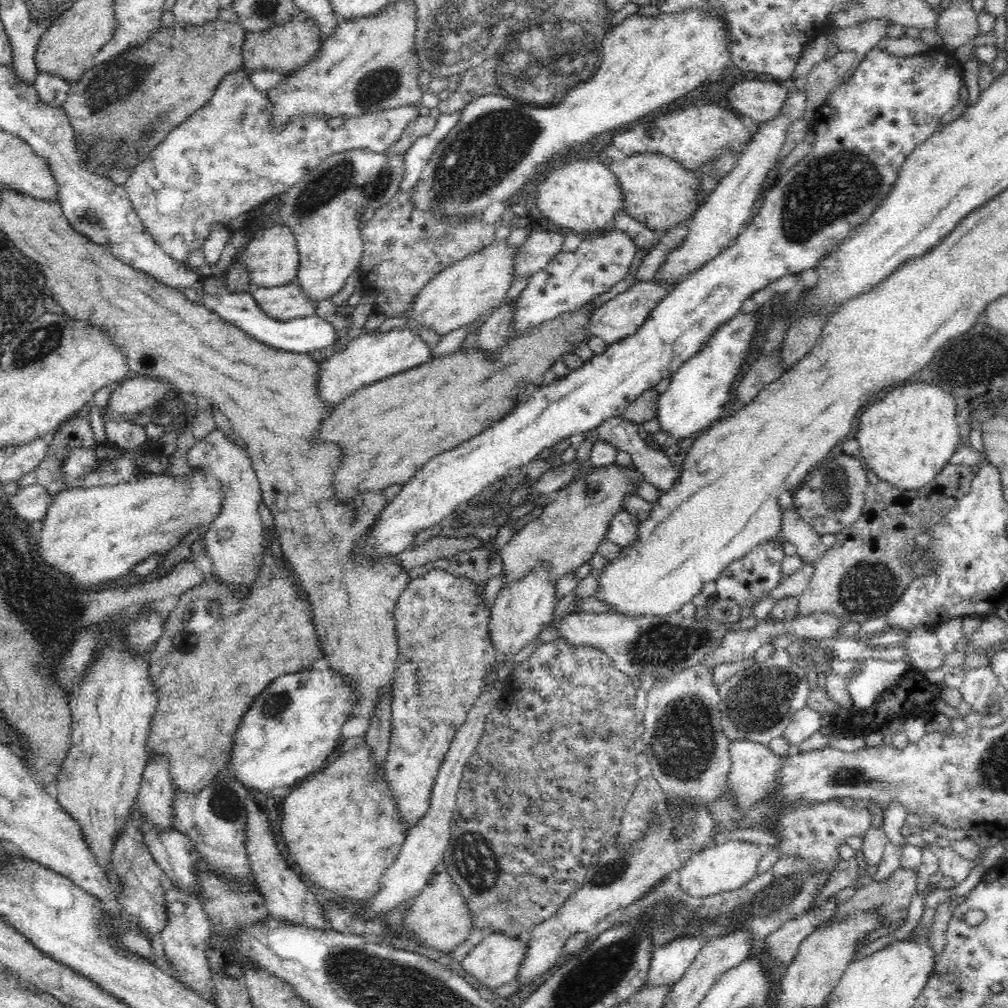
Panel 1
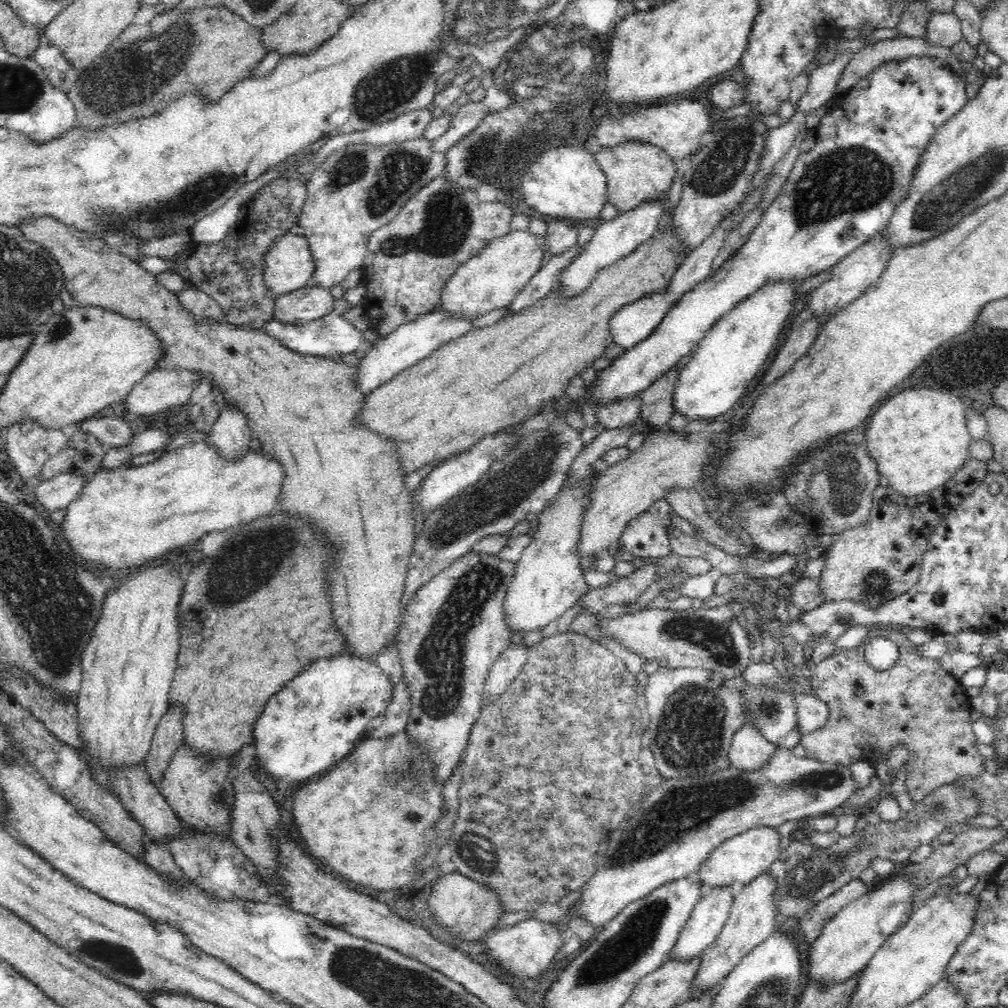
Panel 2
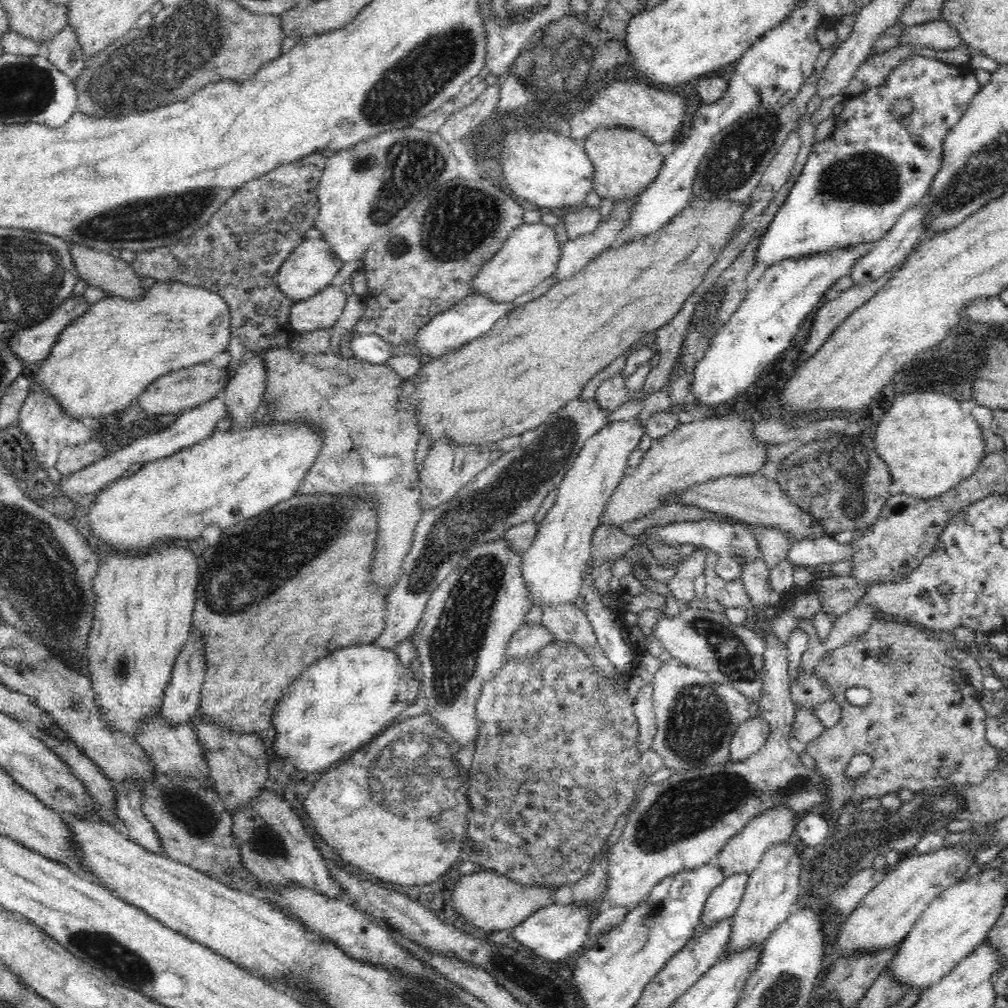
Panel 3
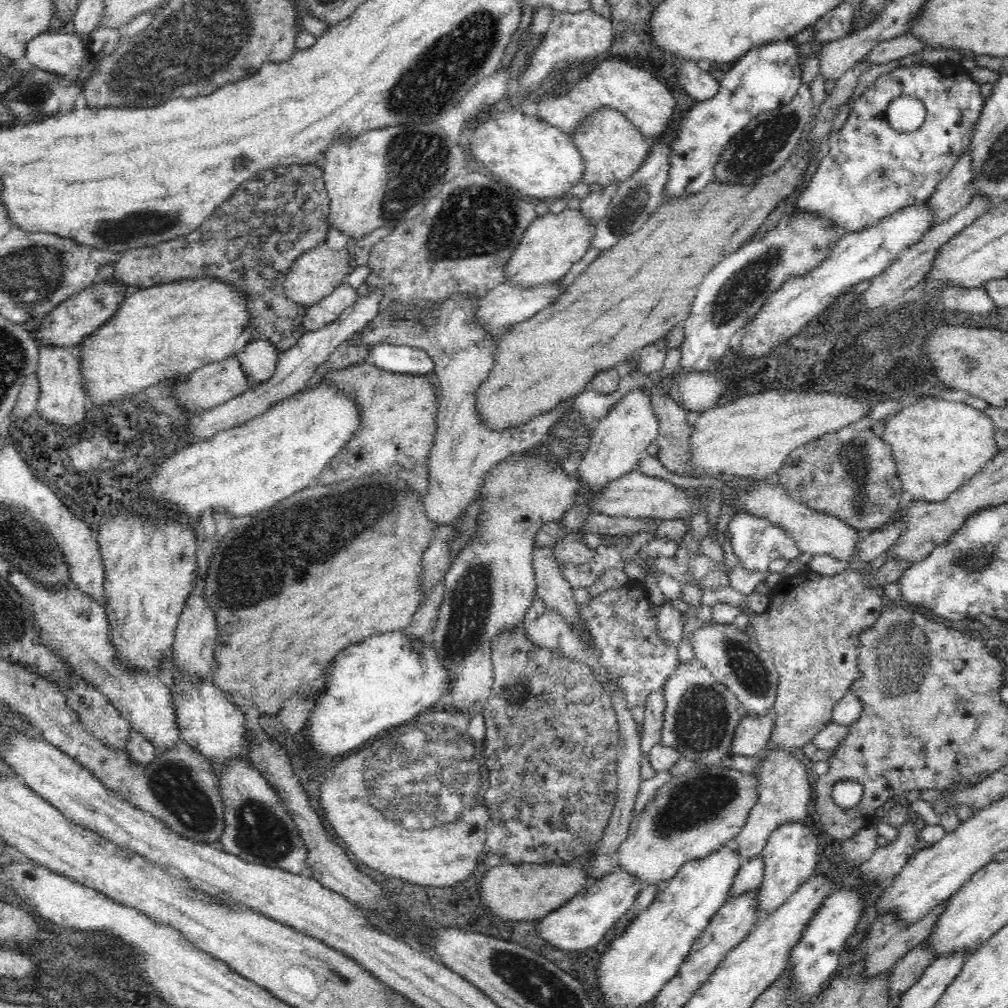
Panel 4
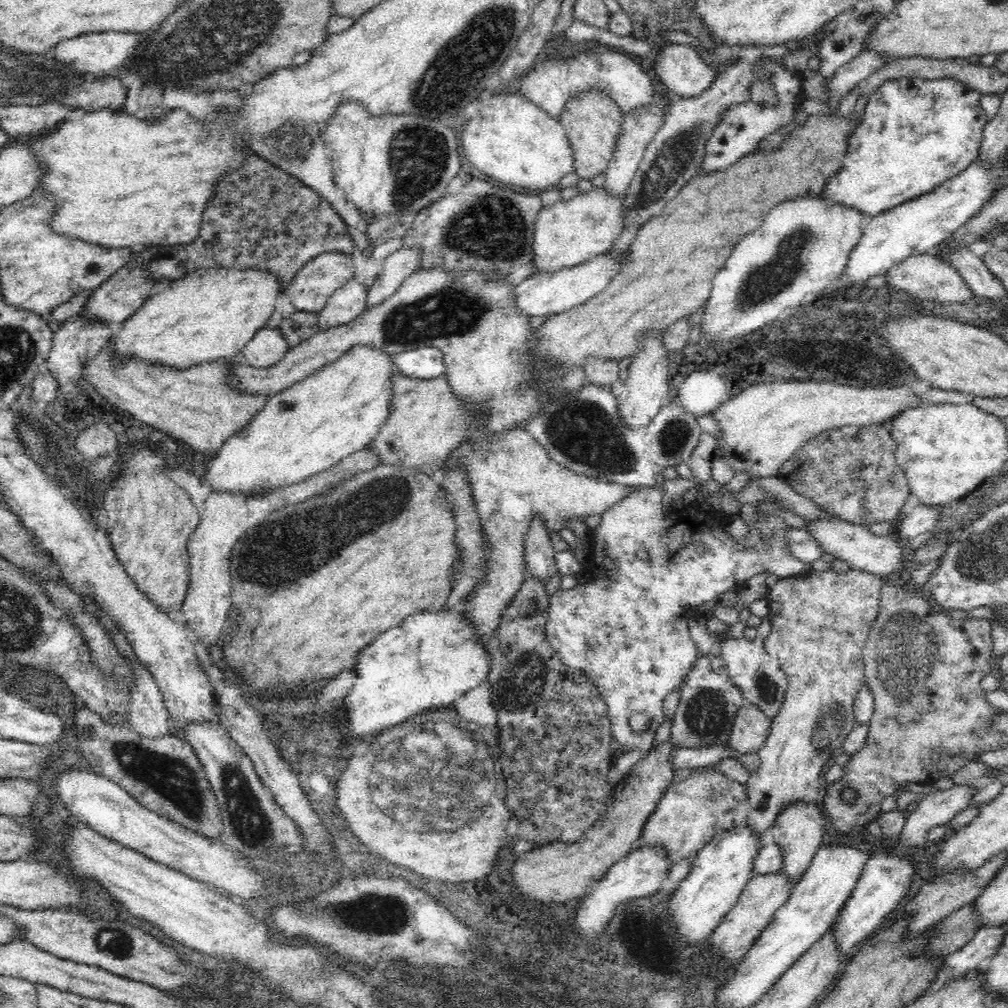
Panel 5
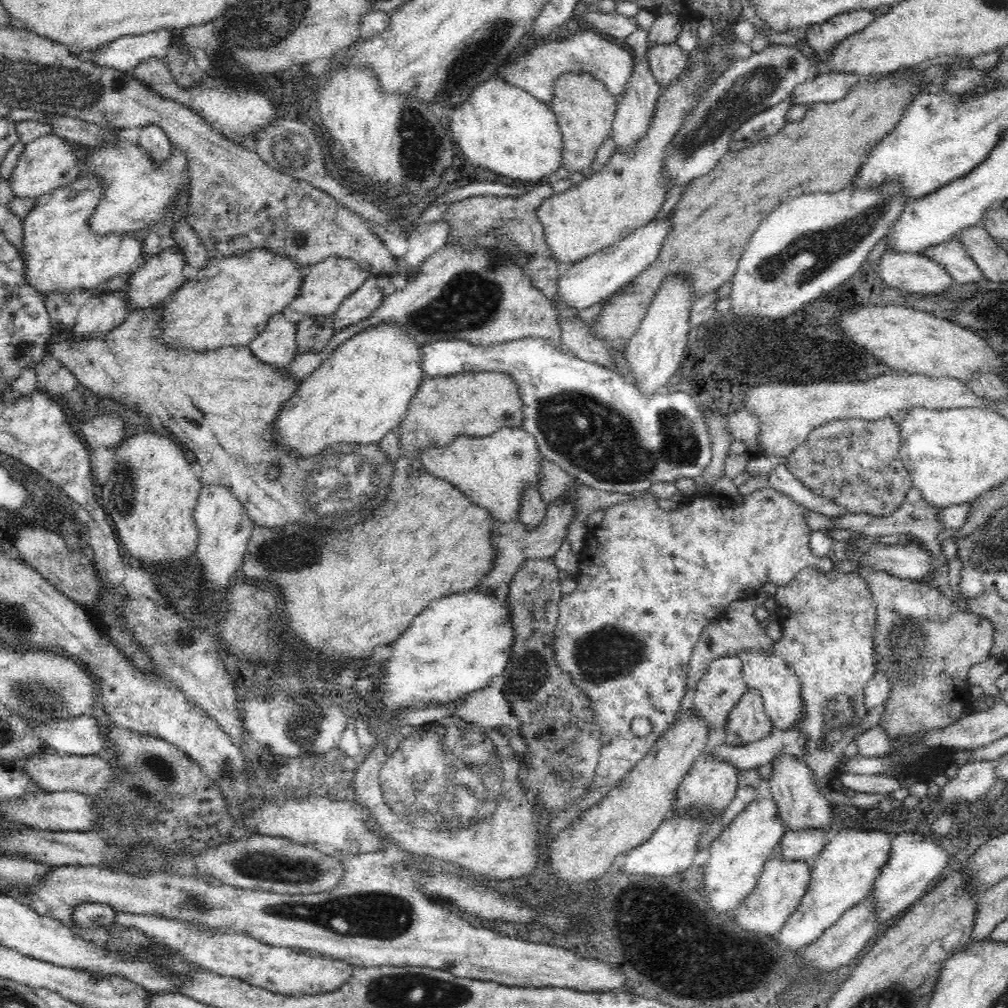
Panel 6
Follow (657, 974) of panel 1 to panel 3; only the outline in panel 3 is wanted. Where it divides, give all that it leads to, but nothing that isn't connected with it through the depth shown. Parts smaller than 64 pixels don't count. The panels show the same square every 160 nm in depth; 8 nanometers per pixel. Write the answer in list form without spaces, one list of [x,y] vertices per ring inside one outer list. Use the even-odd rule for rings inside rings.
[[[748,873],[727,876],[716,888],[712,889],[704,904],[702,916],[700,916],[700,924],[696,929],[698,934],[702,934],[702,932],[717,925],[718,921],[733,916],[742,896],[744,896],[748,877]]]

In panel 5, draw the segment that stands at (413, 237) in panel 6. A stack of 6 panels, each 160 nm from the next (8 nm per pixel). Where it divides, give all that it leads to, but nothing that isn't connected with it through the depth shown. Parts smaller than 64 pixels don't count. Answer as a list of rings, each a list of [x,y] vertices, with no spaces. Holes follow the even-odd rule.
[[[402,247],[389,254],[373,284],[368,287],[366,306],[362,312],[370,310],[387,298],[390,298],[400,288],[405,278],[416,271],[420,264],[420,249]]]

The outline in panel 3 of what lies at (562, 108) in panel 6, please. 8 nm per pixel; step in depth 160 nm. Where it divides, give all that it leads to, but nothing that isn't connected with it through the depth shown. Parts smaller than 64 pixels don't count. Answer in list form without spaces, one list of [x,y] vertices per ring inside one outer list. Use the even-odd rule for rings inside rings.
[[[622,127],[600,129],[593,132],[583,145],[594,167],[595,191],[615,203],[638,198],[662,170],[664,156],[656,148],[656,143],[638,130]]]

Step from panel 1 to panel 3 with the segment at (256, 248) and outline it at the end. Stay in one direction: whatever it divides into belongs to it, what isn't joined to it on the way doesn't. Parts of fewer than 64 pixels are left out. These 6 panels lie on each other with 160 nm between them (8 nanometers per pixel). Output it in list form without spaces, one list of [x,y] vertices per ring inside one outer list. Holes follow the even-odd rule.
[[[305,238],[280,264],[280,268],[276,272],[275,283],[280,291],[290,299],[302,300],[302,298],[310,298],[312,294],[320,292],[324,286],[330,285],[332,278],[336,276],[340,268],[342,268],[342,261],[332,253],[330,245],[324,239],[309,240]]]

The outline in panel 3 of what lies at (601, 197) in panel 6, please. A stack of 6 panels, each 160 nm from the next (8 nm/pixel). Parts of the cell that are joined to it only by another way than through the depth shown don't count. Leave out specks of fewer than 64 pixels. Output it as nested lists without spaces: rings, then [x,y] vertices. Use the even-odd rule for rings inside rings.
[[[539,221],[535,224],[522,223],[508,236],[502,248],[482,264],[480,272],[472,276],[472,292],[478,293],[494,302],[510,303],[520,294],[530,292],[534,286],[544,282],[556,270],[560,260],[560,245],[552,227]]]

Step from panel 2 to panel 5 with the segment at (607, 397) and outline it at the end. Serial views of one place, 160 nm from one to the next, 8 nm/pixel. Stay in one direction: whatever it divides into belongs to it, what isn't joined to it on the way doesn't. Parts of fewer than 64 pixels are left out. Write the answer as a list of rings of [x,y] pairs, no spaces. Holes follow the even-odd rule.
[[[904,76],[887,80],[870,94],[859,124],[848,134],[848,148],[840,171],[833,175],[820,199],[852,207],[864,215],[875,217],[904,201],[931,193],[937,186],[964,172],[980,150],[980,140],[987,118],[980,98],[982,93],[955,78],[920,78]]]

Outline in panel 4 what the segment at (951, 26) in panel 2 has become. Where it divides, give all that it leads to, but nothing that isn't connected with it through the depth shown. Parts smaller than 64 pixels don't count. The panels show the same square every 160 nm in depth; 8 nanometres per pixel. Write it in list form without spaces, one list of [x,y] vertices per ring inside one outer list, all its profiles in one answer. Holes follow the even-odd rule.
[[[906,32],[895,36],[891,40],[883,41],[867,54],[867,58],[873,65],[887,64],[893,60],[920,53],[926,47],[930,47],[930,45],[926,45],[920,39],[920,36],[914,36],[912,33]]]

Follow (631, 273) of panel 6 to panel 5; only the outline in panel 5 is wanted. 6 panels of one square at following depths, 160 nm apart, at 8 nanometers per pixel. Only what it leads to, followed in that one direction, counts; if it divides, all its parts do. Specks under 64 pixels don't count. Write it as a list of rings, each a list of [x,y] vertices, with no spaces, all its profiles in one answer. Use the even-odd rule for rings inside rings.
[[[598,255],[578,266],[557,270],[553,273],[538,273],[520,284],[512,285],[514,293],[514,305],[520,313],[531,316],[548,316],[550,314],[562,313],[584,304],[588,298],[596,296],[600,290],[604,290],[610,282],[610,278],[618,270],[618,255]]]

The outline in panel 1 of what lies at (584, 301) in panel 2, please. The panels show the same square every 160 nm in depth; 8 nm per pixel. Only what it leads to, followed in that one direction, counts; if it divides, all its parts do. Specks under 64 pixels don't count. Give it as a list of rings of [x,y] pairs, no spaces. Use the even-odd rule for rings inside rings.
[[[584,305],[578,310],[573,310],[569,313],[564,313],[551,320],[550,322],[544,323],[542,326],[539,326],[537,329],[530,331],[528,336],[520,336],[520,338],[509,337],[509,343],[505,344],[493,357],[488,357],[480,351],[474,351],[472,348],[467,353],[464,351],[456,351],[442,358],[437,358],[434,360],[426,361],[420,366],[415,366],[414,368],[405,370],[404,372],[399,372],[392,374],[382,380],[372,382],[372,384],[364,385],[360,390],[357,390],[354,394],[351,394],[348,398],[345,398],[342,402],[339,402],[334,408],[330,410],[328,416],[324,416],[322,424],[318,426],[316,434],[314,434],[314,439],[322,441],[326,445],[336,445],[338,444],[338,449],[344,450],[342,452],[342,458],[340,458],[340,466],[334,470],[332,474],[332,487],[334,487],[334,499],[340,501],[340,503],[347,503],[348,501],[357,498],[360,493],[365,493],[366,491],[382,491],[392,484],[403,484],[408,482],[409,478],[412,478],[413,474],[416,474],[431,458],[434,458],[436,455],[442,454],[447,450],[453,449],[455,446],[466,442],[468,439],[471,439],[473,436],[480,434],[483,430],[486,430],[489,426],[492,426],[496,421],[500,420],[503,416],[506,416],[514,406],[521,400],[525,398],[528,394],[526,391],[526,386],[537,387],[544,385],[550,378],[549,369],[550,364],[554,360],[560,360],[564,352],[572,352],[572,342],[585,342],[590,336],[586,333],[586,322],[588,322],[588,316],[590,312],[589,305]]]

